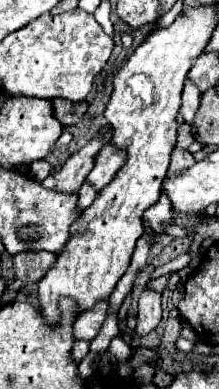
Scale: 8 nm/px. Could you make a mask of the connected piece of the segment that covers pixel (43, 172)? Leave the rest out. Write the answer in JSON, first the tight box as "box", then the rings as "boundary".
{"box":[30,160,53,182],"boundary":[[[40,160],[33,162],[30,165],[30,170],[31,169],[32,169],[32,177],[35,180],[41,182],[50,175],[50,172],[53,169],[53,167],[45,160]]]}

